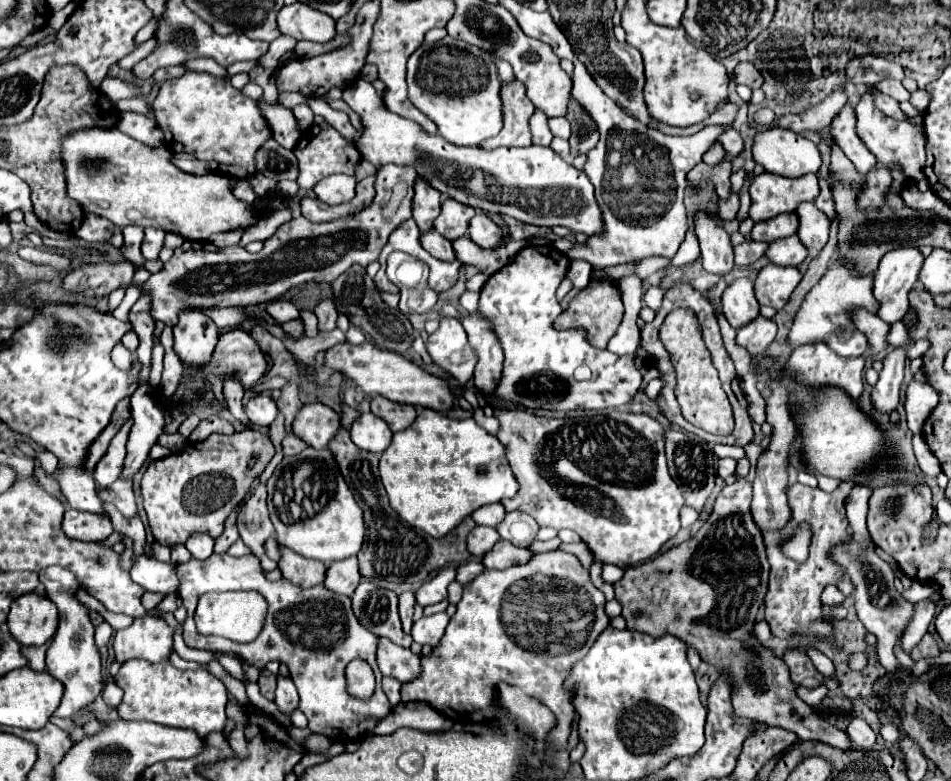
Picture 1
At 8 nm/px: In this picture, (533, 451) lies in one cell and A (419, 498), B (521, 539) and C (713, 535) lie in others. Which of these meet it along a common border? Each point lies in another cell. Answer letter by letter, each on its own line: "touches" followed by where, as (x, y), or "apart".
A: touches (510, 467)
B: touches (526, 513)
C: touches (639, 562)

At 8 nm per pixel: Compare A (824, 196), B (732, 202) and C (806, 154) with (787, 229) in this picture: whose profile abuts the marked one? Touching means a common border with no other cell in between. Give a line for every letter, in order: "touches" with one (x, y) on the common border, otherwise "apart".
A: apart
B: apart
C: apart

